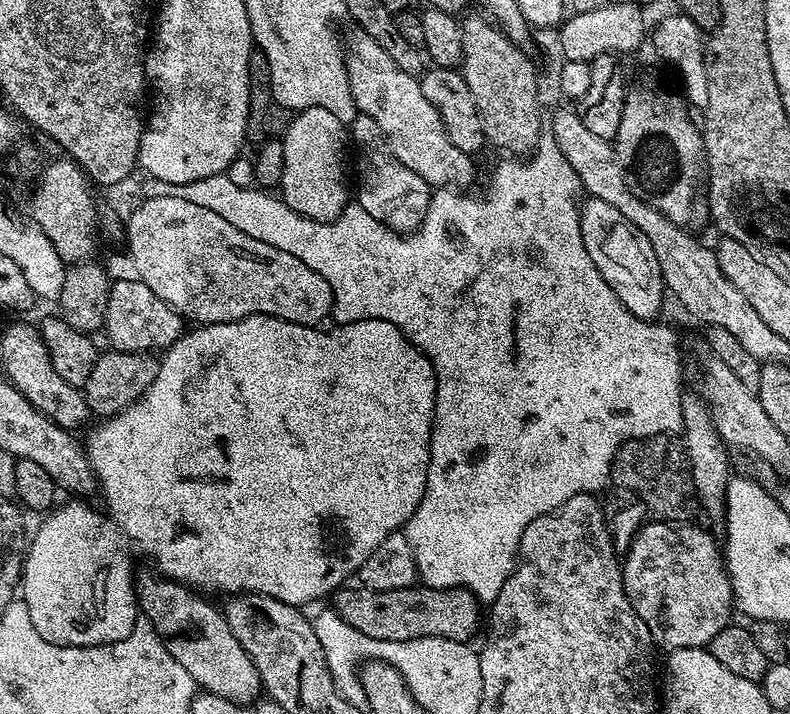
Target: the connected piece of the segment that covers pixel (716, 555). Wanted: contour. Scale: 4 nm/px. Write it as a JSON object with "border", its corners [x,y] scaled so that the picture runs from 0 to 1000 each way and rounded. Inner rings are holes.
{"border":[[[885,732],[873,734],[824,734],[810,741],[808,755],[805,756],[803,769],[803,782],[800,797],[794,801],[795,810],[805,812],[805,846],[804,853],[808,854],[808,866],[813,866],[813,871],[818,871],[818,882],[823,882],[825,898],[837,909],[849,910],[853,908],[889,908],[901,898],[904,888],[909,888],[909,882],[914,882],[919,875],[928,873],[929,847],[927,843],[927,817],[922,808],[922,793],[916,782],[913,763],[906,762],[906,756],[891,739],[885,739]]]}

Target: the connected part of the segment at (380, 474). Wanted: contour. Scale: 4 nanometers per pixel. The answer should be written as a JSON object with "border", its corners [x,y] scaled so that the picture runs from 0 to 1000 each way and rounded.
{"border":[[[313,443],[296,451],[281,451],[280,454],[261,454],[248,457],[234,464],[218,483],[206,494],[203,504],[200,529],[190,535],[190,541],[178,552],[177,557],[154,574],[147,583],[135,584],[127,595],[113,608],[109,615],[109,632],[111,646],[122,661],[124,683],[128,690],[133,689],[137,678],[167,678],[167,711],[192,711],[192,780],[206,805],[215,812],[224,812],[227,818],[237,818],[244,826],[263,829],[289,829],[287,832],[303,832],[308,828],[325,829],[342,838],[352,838],[363,846],[386,849],[395,846],[399,840],[419,836],[427,824],[437,817],[439,807],[449,808],[456,794],[463,787],[468,776],[494,748],[508,744],[516,727],[524,720],[524,714],[534,703],[534,692],[539,683],[539,664],[544,653],[544,619],[547,618],[547,587],[552,578],[552,521],[547,515],[547,507],[532,492],[527,483],[516,478],[511,464],[487,448],[449,448],[442,454],[427,452],[425,459],[391,457],[389,454],[373,454],[366,448],[358,448],[351,443]]]}

